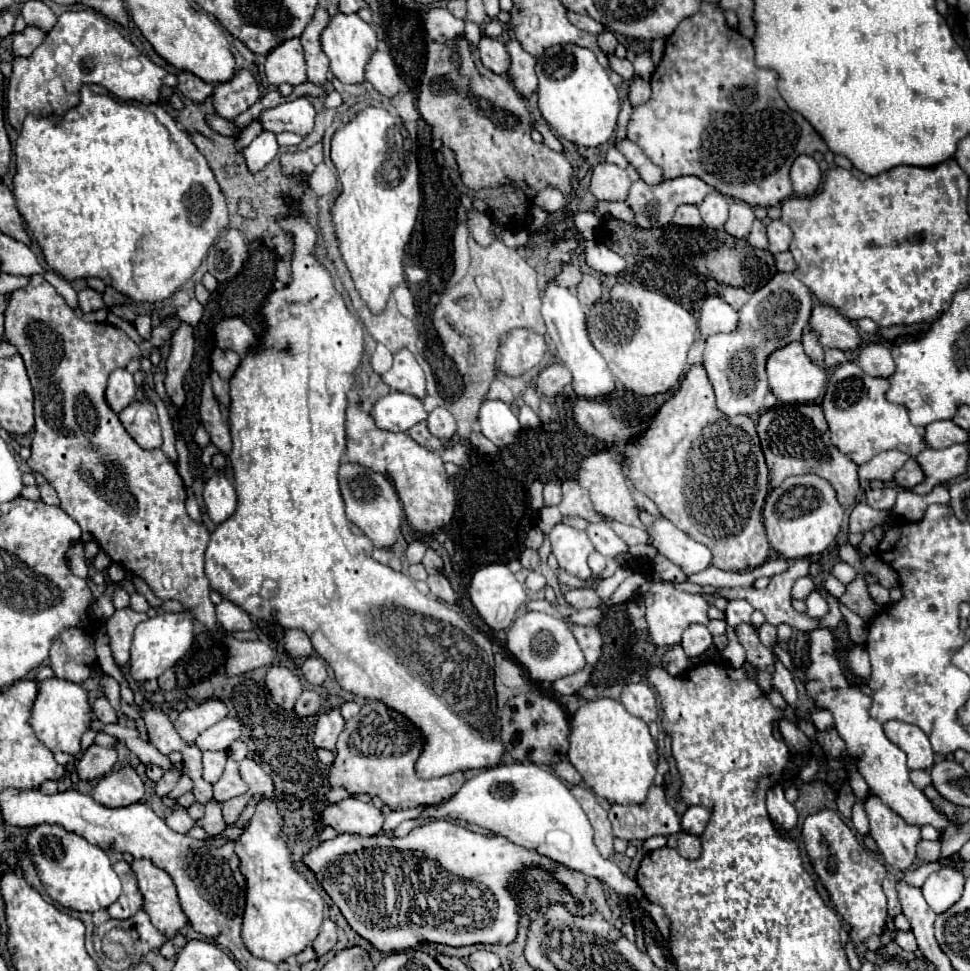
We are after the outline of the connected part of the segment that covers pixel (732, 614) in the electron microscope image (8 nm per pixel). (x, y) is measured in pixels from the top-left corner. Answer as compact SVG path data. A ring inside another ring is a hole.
M729 600L727 604L727 624L731 624L733 628L741 622L749 622L751 614L753 614L753 606L747 600Z

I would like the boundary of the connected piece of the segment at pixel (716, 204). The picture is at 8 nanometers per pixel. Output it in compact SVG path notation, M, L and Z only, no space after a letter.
M707 194L703 204L699 206L699 212L703 216L703 222L711 228L723 228L727 222L727 212L729 212L729 200L723 194Z

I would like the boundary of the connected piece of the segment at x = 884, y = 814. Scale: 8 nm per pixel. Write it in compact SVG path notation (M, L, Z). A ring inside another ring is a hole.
M869 794L863 806L871 822L871 836L885 856L885 862L899 870L909 868L915 860L915 846L921 840L919 826L909 826L875 794Z

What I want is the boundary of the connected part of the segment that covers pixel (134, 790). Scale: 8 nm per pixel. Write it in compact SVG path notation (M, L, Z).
M123 762L119 770L111 770L109 774L101 776L91 794L97 802L109 808L129 806L143 798L143 780L131 764Z

